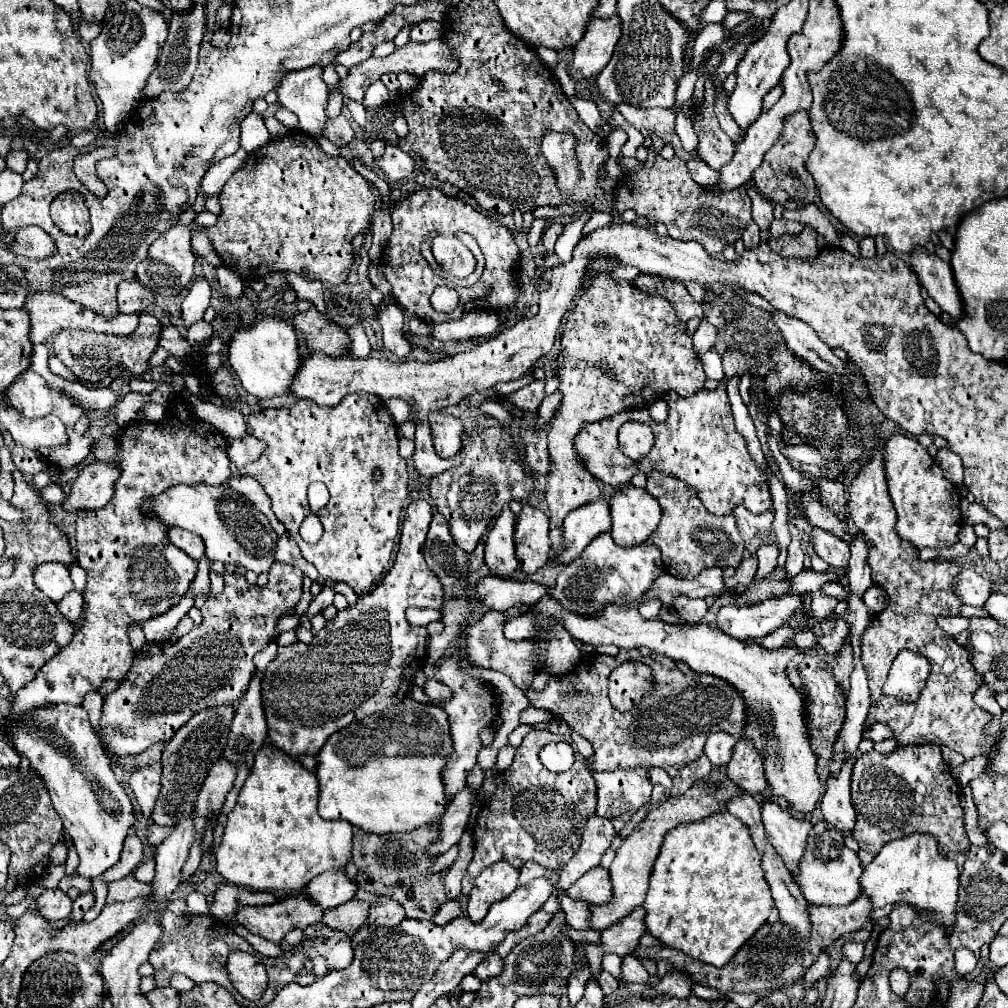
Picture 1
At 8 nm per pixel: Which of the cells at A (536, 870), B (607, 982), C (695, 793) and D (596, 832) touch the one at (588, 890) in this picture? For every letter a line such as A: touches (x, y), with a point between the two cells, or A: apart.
A: apart
B: apart
C: touches (611, 891)
D: touches (581, 876)

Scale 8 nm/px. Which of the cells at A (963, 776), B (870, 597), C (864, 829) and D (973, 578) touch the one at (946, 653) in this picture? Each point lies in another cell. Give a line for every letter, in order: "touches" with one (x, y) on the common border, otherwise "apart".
A: touches (976, 755)
B: touches (887, 597)
C: touches (919, 744)
D: touches (953, 585)

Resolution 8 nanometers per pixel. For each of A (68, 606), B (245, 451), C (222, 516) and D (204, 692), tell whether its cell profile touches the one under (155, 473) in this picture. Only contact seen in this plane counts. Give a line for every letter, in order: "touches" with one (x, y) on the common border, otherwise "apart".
A: touches (83, 603)
B: touches (227, 453)
C: touches (167, 489)
D: touches (129, 668)

